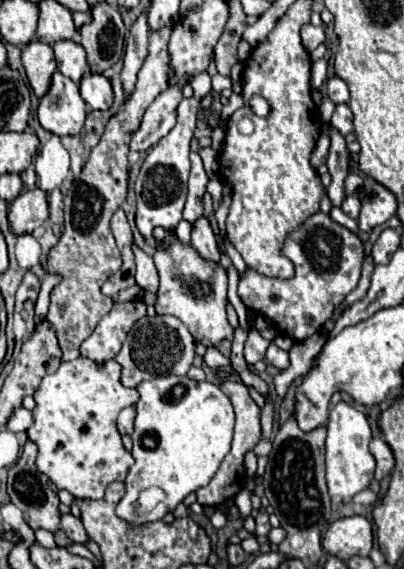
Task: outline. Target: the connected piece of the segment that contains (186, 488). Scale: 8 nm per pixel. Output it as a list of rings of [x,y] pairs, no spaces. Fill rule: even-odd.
[[[163,376],[141,382],[137,392],[137,418],[131,436],[135,464],[125,478],[127,492],[117,504],[117,516],[131,526],[163,518],[167,512],[173,512],[187,494],[209,484],[231,448],[235,424],[229,398],[211,382],[195,382],[187,376]],[[177,384],[185,386],[181,398],[173,398],[171,394]]]

